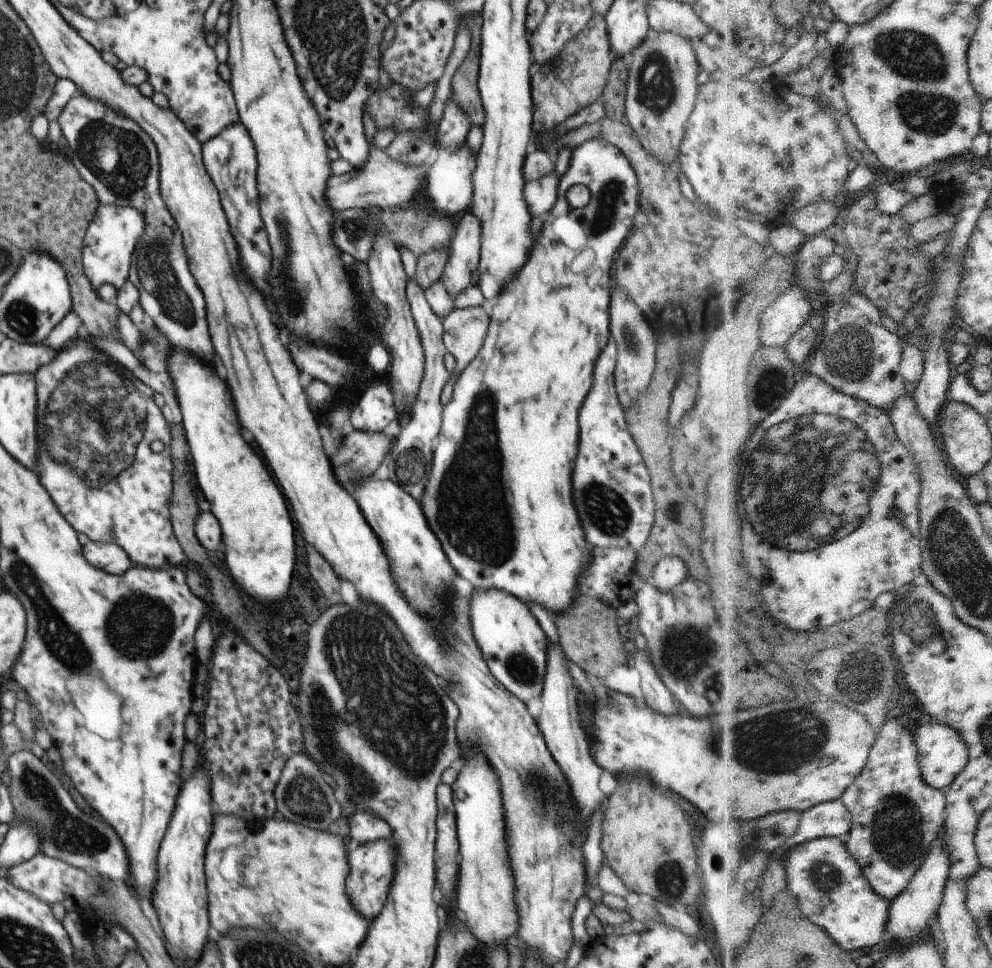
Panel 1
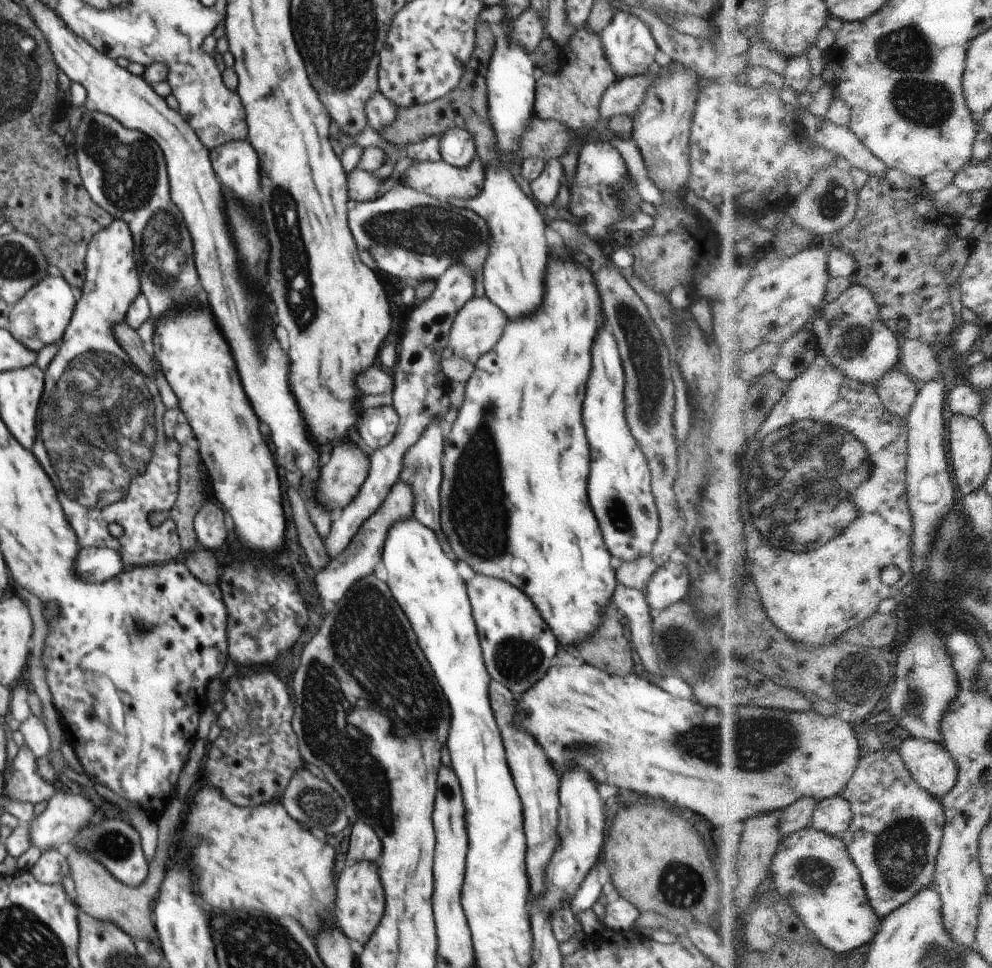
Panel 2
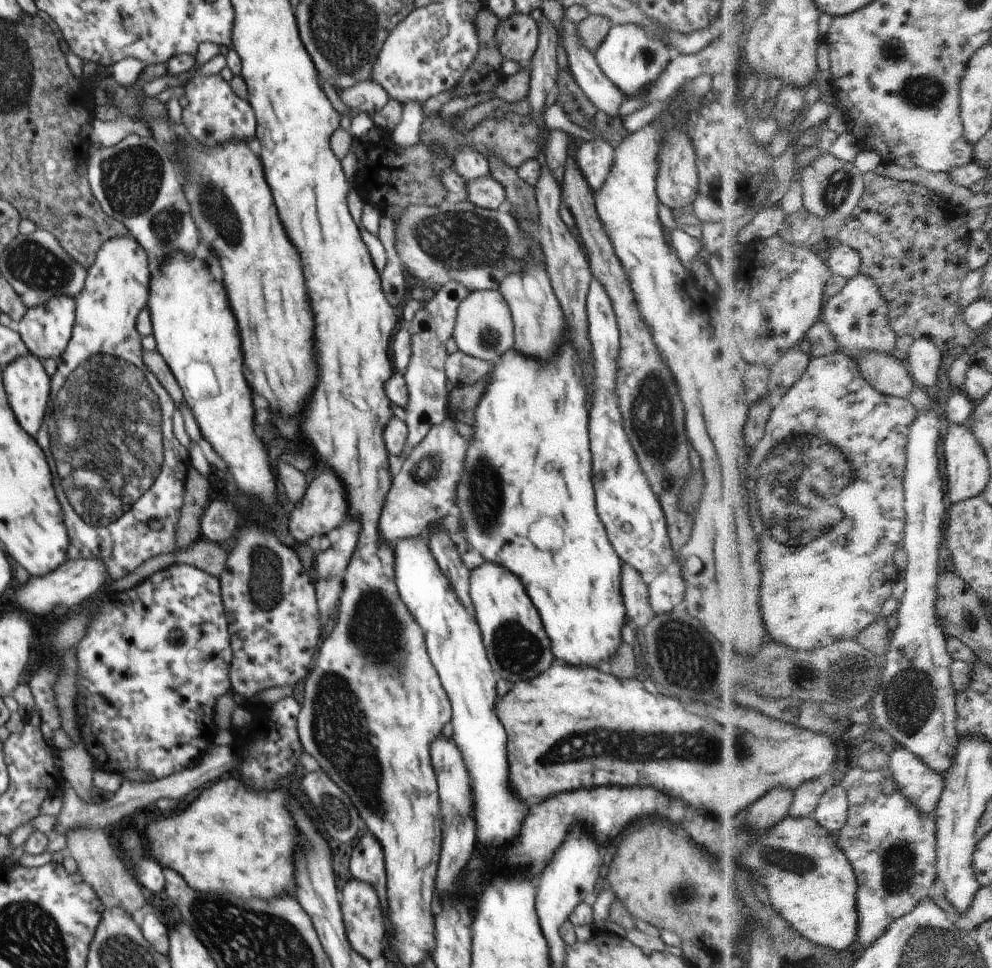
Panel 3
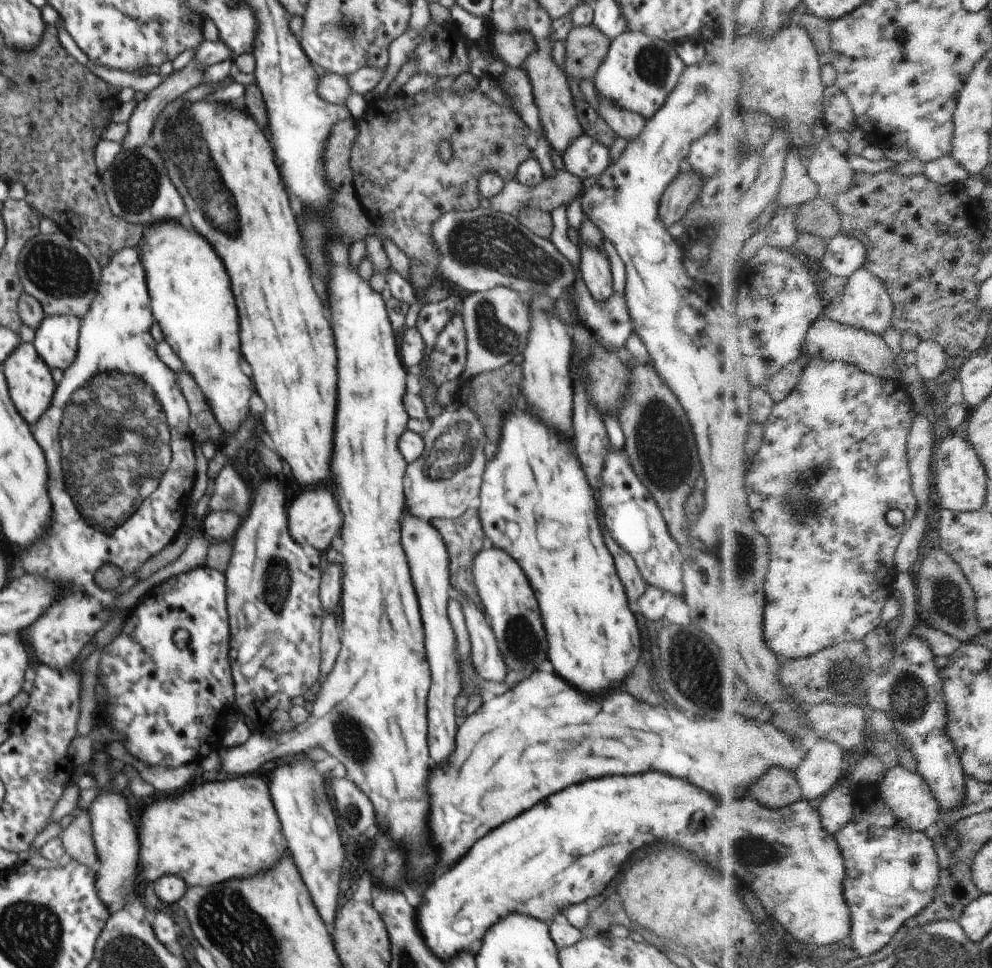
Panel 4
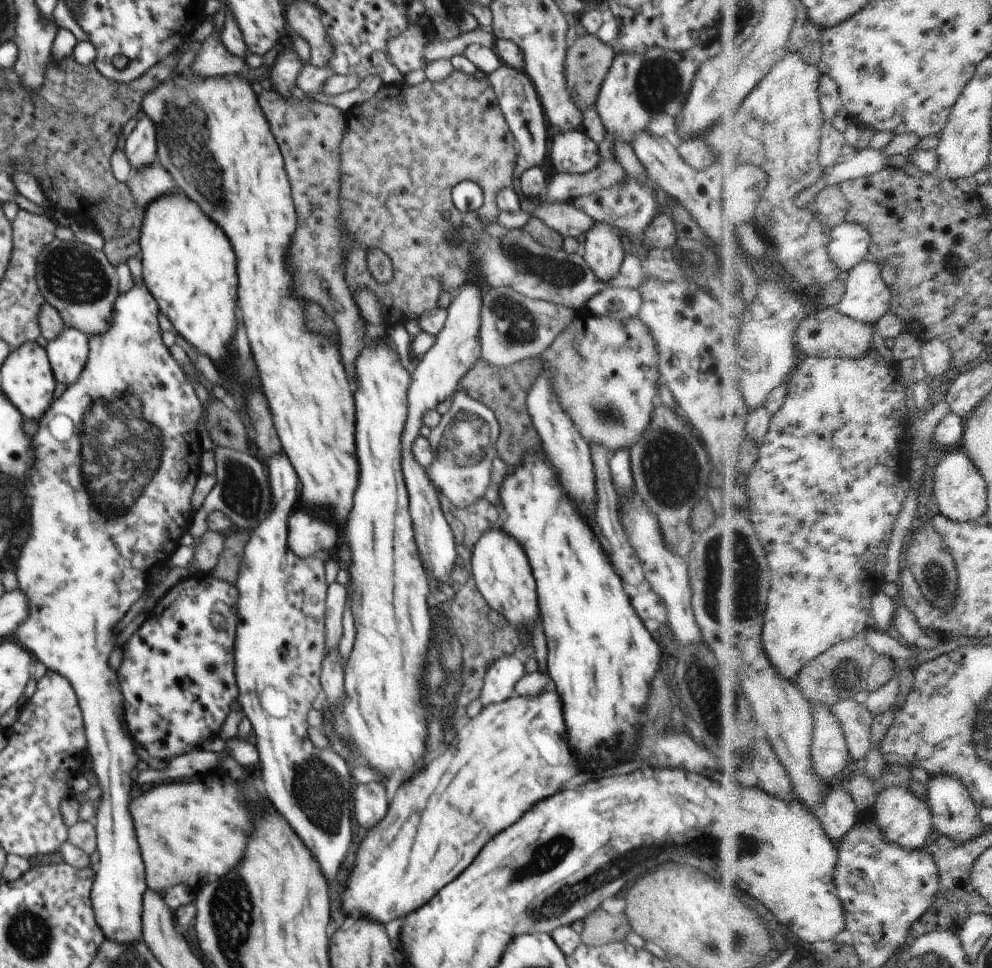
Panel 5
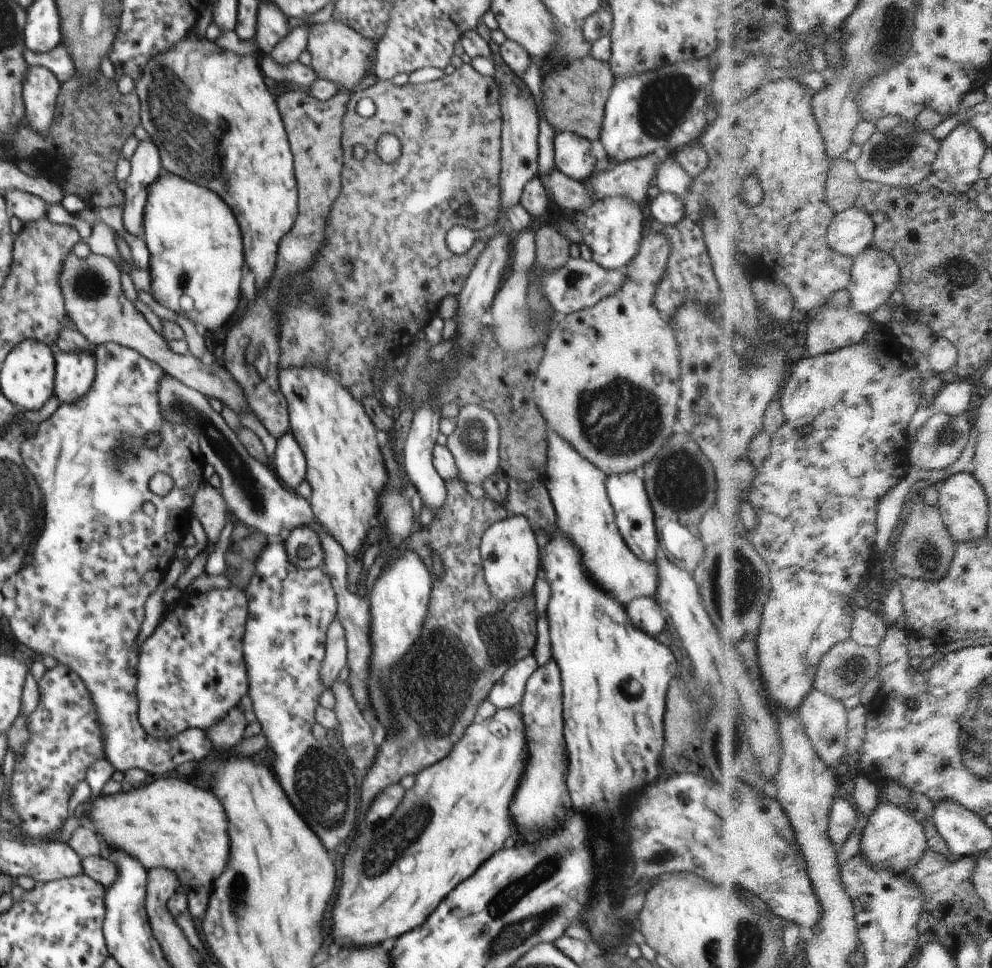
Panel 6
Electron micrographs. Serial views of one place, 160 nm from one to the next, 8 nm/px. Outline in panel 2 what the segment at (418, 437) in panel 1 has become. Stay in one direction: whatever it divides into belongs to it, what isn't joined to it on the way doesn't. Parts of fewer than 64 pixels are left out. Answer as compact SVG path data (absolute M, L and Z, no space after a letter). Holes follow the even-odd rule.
M435 419L420 436L418 442L413 444L404 455L404 464L402 472L400 473L400 481L407 482L413 490L415 496L415 511L414 519L418 519L420 524L427 526L434 531L434 534L440 541L442 550L452 556L451 548L447 536L442 530L440 522L440 487L443 481L443 454L444 454L444 439L442 437L442 430L440 429L441 421L443 419Z

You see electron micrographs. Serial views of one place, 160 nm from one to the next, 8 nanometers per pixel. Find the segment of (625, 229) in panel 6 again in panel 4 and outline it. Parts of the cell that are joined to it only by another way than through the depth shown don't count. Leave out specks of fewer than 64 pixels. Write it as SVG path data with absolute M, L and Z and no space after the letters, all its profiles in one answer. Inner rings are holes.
M583 243L580 250L579 270L582 278L599 303L604 303L612 294L612 272L604 249Z

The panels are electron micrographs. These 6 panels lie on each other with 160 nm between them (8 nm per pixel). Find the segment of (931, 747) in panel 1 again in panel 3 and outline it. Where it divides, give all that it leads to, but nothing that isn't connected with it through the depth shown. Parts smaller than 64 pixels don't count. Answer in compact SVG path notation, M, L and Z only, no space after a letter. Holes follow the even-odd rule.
M906 746L892 753L890 770L894 772L895 781L898 783L898 790L904 796L907 796L914 806L919 807L925 813L932 814L937 812L947 787L946 776L941 775L939 772L934 772L926 764L925 759L914 754L914 751L911 751Z

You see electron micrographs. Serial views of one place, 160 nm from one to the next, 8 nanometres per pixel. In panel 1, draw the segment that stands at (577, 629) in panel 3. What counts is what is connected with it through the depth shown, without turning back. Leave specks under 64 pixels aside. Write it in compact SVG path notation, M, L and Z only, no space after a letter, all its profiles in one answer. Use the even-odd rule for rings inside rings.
M600 138L592 139L577 146L572 153L570 166L559 179L557 201L543 216L546 224L544 224L540 240L536 240L526 266L516 274L514 282L500 294L496 306L489 307L491 321L482 348L478 356L456 378L452 400L443 406L441 429L433 450L432 472L424 494L418 501L427 518L428 526L432 528L436 538L439 538L448 560L454 565L459 576L469 580L476 589L496 587L526 603L542 604L552 617L557 613L564 613L573 606L577 594L578 598L582 595L579 592L579 579L589 569L593 559L592 546L584 536L584 530L582 530L582 524L580 524L578 512L574 508L574 500L572 500L572 468L574 468L574 460L576 460L576 452L578 452L576 424L578 424L578 410L592 386L594 362L600 356L602 348L606 346L608 336L611 336L608 332L608 318L610 318L608 316L608 302L610 302L608 272L610 272L616 250L622 246L626 236L633 232L630 228L634 224L634 215L639 210L641 194L633 166L628 162L625 154L622 154L621 150L608 141Z

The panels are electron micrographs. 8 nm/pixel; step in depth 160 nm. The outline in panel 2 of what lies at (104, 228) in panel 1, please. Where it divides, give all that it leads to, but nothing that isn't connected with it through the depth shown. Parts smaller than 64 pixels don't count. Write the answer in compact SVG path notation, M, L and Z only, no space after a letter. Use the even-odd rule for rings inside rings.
M113 219L110 226L92 237L85 256L84 280L82 296L75 302L69 325L58 344L58 352L43 371L44 390L36 414L36 440L31 451L54 484L80 548L115 550L121 556L124 568L176 561L184 554L176 523L168 519L160 526L151 526L148 515L158 510L171 511L177 501L182 446L164 431L162 420L167 408L157 384L136 368L114 334L115 326L125 322L130 304L141 294L134 239L123 220ZM112 522L122 526L120 537L110 534L108 526Z

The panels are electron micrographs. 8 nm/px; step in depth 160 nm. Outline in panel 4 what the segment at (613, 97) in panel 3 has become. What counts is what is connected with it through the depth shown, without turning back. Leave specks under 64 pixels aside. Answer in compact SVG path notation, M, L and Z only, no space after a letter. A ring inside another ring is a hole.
M600 97L599 100L600 114L604 117L604 124L620 136L626 142L633 143L643 133L644 127L647 122L643 119L642 115L622 109L608 101L605 97Z

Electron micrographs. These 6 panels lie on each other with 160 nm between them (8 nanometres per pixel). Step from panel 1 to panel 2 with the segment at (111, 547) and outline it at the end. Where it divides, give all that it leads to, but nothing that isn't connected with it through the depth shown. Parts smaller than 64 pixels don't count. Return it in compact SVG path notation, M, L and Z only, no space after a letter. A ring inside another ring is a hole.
M82 547L76 558L76 574L86 582L105 583L124 570L121 556L106 547Z

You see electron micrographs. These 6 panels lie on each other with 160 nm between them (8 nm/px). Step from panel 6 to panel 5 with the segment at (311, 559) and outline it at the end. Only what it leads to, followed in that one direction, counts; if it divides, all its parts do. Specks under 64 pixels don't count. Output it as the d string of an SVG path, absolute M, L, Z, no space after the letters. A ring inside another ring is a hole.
M310 512L290 514L288 521L288 542L294 554L300 558L314 556L317 552L330 550L338 538L338 524L326 522Z

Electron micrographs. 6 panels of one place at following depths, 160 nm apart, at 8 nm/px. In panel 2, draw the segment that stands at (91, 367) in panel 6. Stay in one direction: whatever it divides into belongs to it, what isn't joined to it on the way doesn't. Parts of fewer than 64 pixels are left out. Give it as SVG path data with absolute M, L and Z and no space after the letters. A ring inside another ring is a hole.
M46 277L34 285L15 305L9 314L8 330L26 348L38 352L48 345L60 344L75 309L76 298L66 279Z

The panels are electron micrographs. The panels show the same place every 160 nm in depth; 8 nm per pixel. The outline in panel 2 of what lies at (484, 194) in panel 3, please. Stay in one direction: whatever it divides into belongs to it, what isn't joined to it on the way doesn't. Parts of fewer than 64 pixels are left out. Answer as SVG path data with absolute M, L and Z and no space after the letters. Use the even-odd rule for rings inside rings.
M477 156L464 168L453 167L444 160L417 162L415 166L406 167L398 182L442 202L450 196L464 200L477 197L485 183L485 168Z

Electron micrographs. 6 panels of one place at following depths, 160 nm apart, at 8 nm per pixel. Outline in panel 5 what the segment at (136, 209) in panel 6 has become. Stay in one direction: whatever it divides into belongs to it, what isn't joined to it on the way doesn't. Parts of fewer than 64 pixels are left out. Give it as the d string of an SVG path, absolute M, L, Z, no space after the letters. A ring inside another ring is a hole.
M142 118L125 140L125 154L132 169L140 170L154 164L157 157L157 138L154 122L150 118Z

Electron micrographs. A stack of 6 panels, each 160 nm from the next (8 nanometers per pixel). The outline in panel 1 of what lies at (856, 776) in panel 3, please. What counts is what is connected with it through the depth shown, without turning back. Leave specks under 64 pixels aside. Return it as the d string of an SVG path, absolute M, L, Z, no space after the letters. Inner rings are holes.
M898 720L888 721L877 744L871 750L868 766L841 798L853 812L853 827L846 838L849 849L858 862L861 862L874 890L892 902L909 888L917 872L929 860L930 853L933 852L933 844L944 832L949 815L948 795L926 782L919 756L915 734L904 728Z

